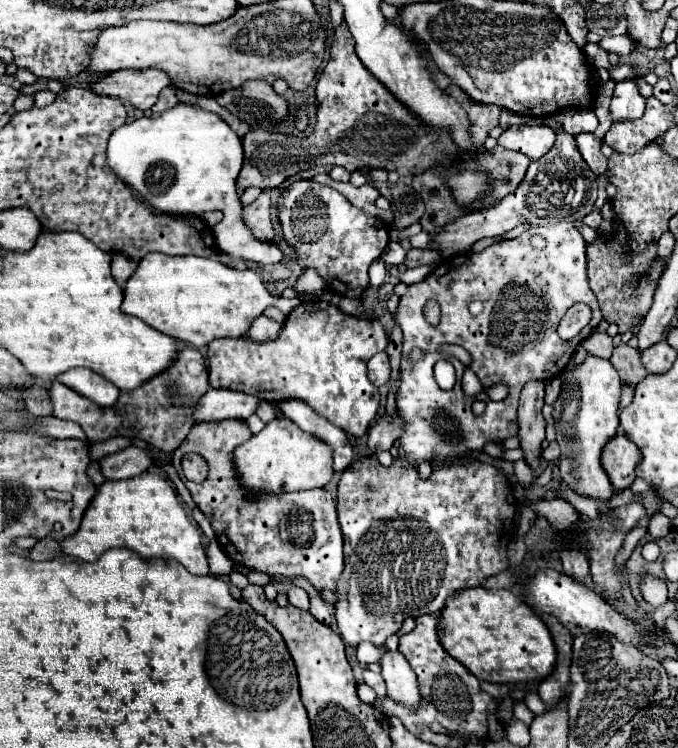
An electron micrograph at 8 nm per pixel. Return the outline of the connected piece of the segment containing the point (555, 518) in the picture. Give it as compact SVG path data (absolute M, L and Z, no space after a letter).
M555 498L549 502L547 500L541 500L541 502L539 500L525 500L525 502L531 504L537 510L537 514L545 516L563 534L565 534L565 526L569 526L569 522L573 522L573 518L577 518L577 510L561 498Z

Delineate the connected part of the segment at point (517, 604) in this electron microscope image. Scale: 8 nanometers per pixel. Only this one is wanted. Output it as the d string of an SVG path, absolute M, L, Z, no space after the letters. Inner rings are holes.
M465 590L441 612L439 640L479 680L493 684L527 684L545 680L557 660L553 638L545 622L511 590Z

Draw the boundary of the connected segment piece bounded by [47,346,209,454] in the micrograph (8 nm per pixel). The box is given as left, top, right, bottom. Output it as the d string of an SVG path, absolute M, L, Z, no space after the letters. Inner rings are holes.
M187 346L179 352L177 362L169 370L141 384L137 390L121 392L119 402L111 408L99 408L97 404L89 402L87 398L83 398L81 394L77 394L75 390L67 388L65 384L57 380L51 382L47 392L53 406L53 416L81 424L89 442L101 442L111 436L119 436L119 432L127 434L131 430L131 436L141 438L153 444L157 450L163 450L165 454L169 454L177 450L179 444L189 434L193 426L191 410L195 402L199 400L199 396L205 394L207 390L209 390L209 380L207 380L203 356L193 346Z

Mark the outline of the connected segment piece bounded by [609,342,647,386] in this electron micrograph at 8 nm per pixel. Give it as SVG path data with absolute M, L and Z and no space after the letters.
M619 344L615 350L613 350L613 356L609 358L611 364L615 366L615 370L619 372L621 380L635 386L639 382L639 378L643 378L647 374L645 366L641 364L639 360L639 352L637 348L631 348L629 344Z

